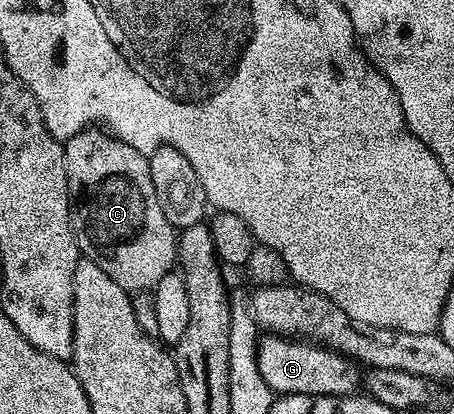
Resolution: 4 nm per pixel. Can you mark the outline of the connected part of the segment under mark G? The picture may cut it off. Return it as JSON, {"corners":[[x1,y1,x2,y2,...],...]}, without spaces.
{"corners":[[265,333,263,337,264,339,259,339,256,342,258,372,262,372,262,380,266,380,266,384,272,390,273,395,309,394,310,396,318,396,319,394,338,394,352,396,357,393,362,382,362,374,361,371,356,371,358,366,353,359,345,358,338,351,329,350,328,347,315,342,306,342,295,338,281,338,279,334,270,333]]}

